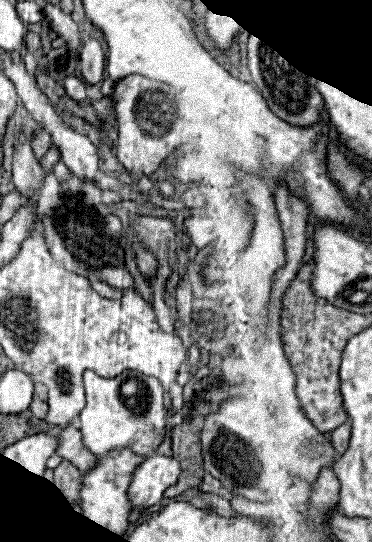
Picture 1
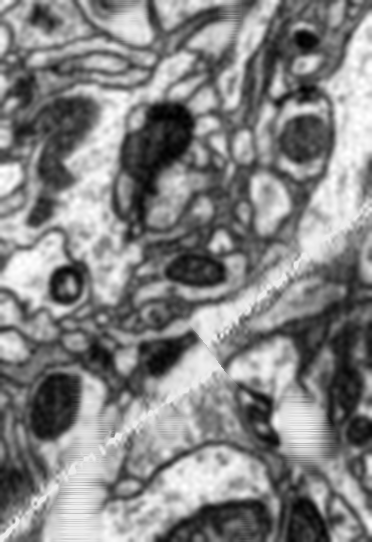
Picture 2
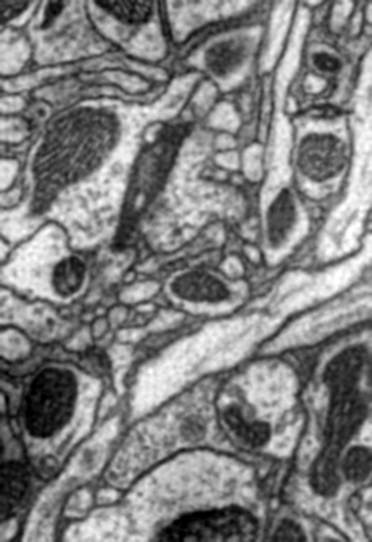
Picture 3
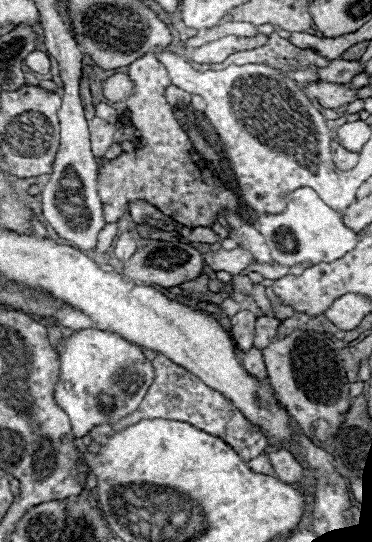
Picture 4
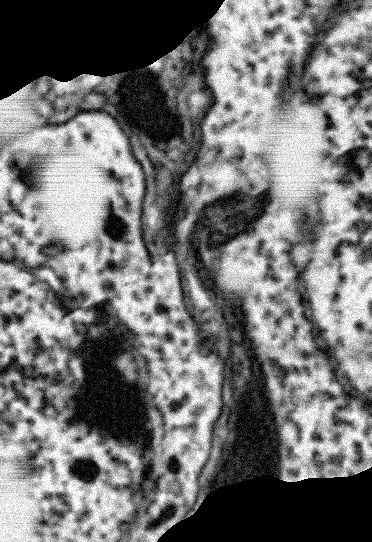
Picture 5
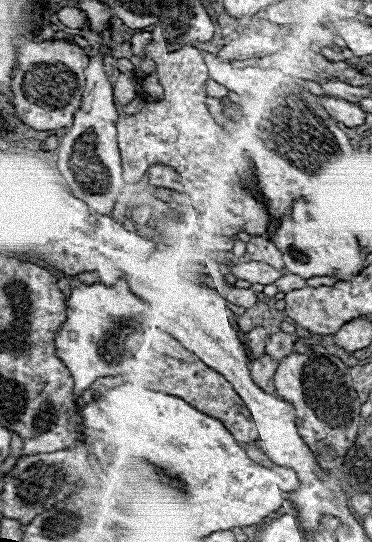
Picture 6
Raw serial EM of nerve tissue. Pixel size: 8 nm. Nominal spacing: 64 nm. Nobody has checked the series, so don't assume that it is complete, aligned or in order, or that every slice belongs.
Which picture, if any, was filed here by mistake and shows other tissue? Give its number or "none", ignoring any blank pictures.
5

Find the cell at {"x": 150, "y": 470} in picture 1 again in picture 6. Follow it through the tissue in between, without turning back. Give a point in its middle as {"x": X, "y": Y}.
{"x": 360, "y": 333}

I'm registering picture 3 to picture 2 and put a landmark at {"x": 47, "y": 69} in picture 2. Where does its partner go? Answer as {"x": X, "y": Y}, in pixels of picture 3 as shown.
{"x": 61, "y": 85}

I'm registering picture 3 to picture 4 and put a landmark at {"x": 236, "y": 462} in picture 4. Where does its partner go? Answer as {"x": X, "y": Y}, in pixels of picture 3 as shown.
{"x": 132, "y": 493}

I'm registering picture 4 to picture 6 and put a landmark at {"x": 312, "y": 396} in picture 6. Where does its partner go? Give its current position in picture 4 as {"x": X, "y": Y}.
{"x": 304, "y": 380}

